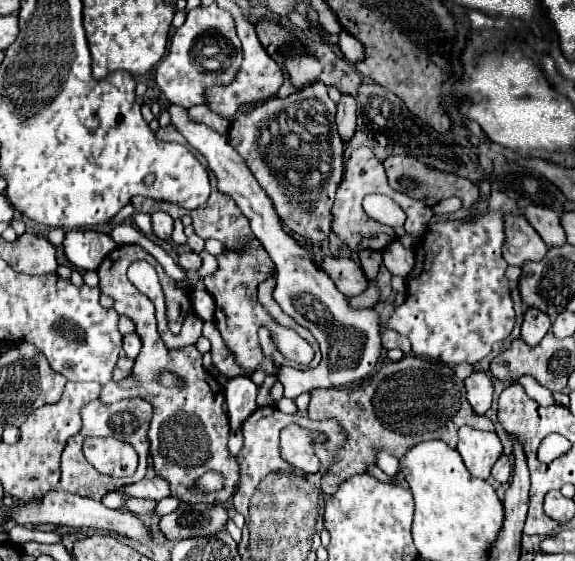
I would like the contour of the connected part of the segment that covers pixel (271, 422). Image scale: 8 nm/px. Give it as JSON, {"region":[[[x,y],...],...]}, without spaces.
{"region":[[[258,407],[242,425],[244,449],[238,453],[240,481],[238,481],[238,487],[236,487],[236,493],[234,493],[234,507],[236,507],[238,513],[248,515],[248,499],[252,497],[252,491],[256,491],[256,487],[258,487],[260,479],[264,479],[264,475],[268,475],[272,471],[288,471],[288,467],[292,467],[280,457],[280,447],[278,447],[280,431],[290,423],[296,423],[300,427],[320,427],[320,431],[328,437],[328,441],[332,441],[332,455],[336,455],[336,449],[340,447],[342,439],[346,437],[336,421],[310,421],[308,417],[304,417],[300,413],[284,415],[276,407]]]}

